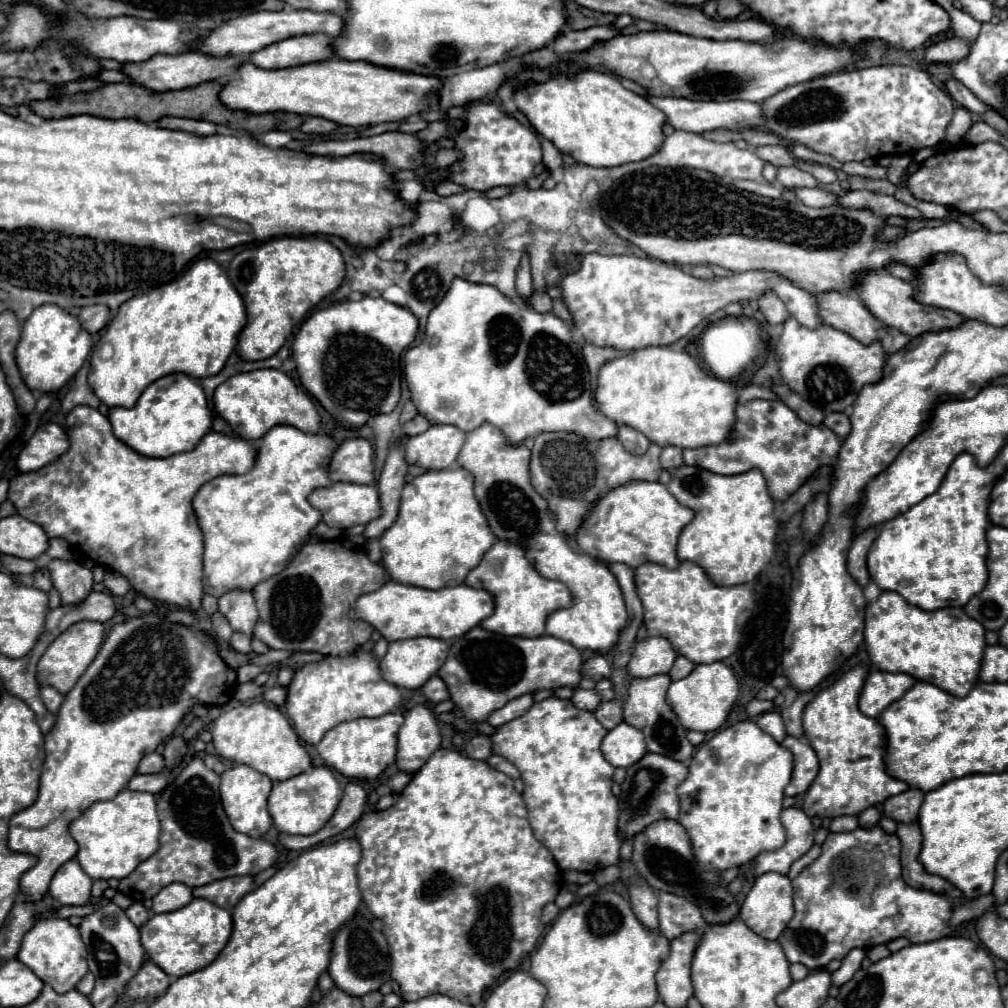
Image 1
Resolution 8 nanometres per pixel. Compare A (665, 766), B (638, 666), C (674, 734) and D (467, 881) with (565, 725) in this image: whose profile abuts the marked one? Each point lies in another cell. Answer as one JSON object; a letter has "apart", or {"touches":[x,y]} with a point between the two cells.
{"A":{"touches":[618,818]},"B":"apart","C":"apart","D":{"touches":[537,837]}}

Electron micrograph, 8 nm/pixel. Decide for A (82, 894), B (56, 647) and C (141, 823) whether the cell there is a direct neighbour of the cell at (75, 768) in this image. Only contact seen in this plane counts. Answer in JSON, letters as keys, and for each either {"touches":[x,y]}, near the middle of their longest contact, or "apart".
{"A":{"touches":[56,872]},"B":{"touches":[87,666]},"C":{"touches":[83,812]}}

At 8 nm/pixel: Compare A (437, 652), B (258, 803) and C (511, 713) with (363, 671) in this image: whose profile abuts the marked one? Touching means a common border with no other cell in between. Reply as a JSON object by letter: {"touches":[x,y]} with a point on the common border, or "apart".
{"A":{"touches":[388,680]},"B":"apart","C":"apart"}

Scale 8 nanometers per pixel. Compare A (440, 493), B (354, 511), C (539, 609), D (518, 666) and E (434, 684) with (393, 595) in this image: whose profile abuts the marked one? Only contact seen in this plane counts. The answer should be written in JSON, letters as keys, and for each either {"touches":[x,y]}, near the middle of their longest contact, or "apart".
{"A":{"touches":[423,587]},"B":"apart","C":{"touches":[490,593]},"D":{"touches":[465,633]},"E":"apart"}

